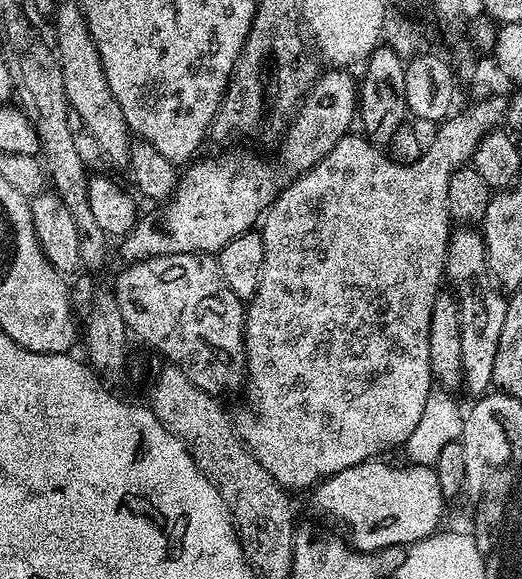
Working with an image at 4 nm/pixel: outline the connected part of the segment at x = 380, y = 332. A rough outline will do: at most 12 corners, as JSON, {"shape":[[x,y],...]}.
{"shape":[[347,135],[274,198],[243,445],[287,491],[405,446],[450,175]]}

